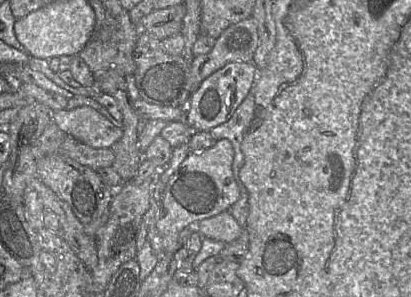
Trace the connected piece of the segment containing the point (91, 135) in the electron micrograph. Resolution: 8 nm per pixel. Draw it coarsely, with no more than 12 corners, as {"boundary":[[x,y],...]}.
{"boundary":[[90,106],[55,111],[62,131],[111,148],[122,128]]}

